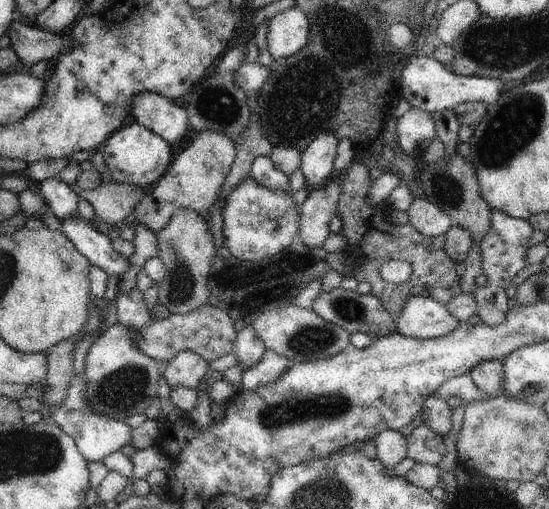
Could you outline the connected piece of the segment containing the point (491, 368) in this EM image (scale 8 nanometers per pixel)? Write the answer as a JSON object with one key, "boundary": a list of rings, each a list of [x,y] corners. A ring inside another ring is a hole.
{"boundary":[[[501,359],[481,362],[469,375],[480,392],[486,397],[518,399],[513,398],[512,395],[506,396],[505,370]]]}

